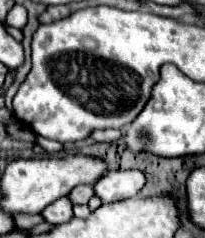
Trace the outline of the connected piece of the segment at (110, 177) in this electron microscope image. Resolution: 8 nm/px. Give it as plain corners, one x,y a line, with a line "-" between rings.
119,170
107,172
101,180
95,182
95,194
103,202
117,202
133,198
145,186
145,174
141,170

